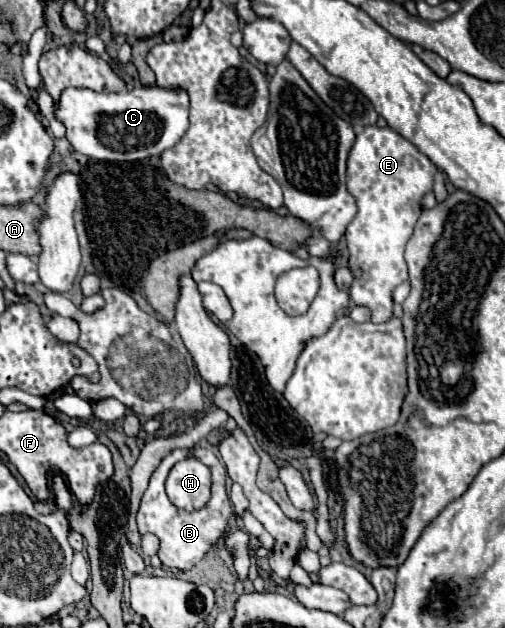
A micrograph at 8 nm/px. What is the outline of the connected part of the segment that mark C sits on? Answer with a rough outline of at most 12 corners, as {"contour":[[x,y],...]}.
{"contour":[[65,88],[53,104],[71,146],[137,162],[189,128],[183,88]]}

